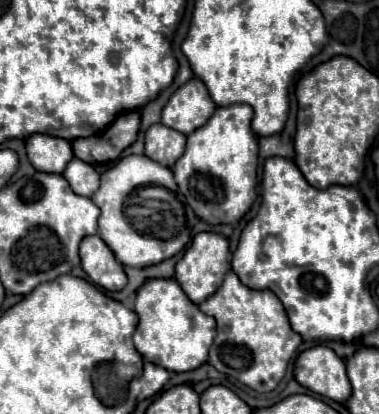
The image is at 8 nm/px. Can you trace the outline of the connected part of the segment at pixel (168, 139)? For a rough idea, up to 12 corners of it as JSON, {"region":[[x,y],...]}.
{"region":[[162,123],[146,131],[146,155],[172,167],[186,135]]}

